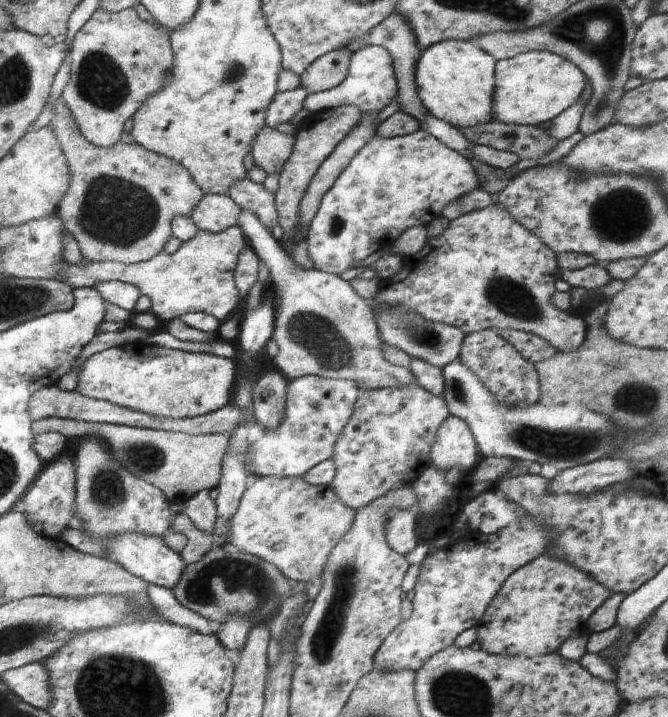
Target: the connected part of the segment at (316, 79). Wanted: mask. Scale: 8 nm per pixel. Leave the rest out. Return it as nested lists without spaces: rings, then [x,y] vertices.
[[[338,49],[317,58],[300,76],[302,88],[319,93],[337,87],[348,74],[352,55],[348,49]]]

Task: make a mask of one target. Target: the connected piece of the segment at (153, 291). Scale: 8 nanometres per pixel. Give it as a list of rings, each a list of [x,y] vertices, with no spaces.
[[[239,225],[227,228],[221,233],[199,230],[191,241],[181,243],[180,248],[174,254],[169,255],[162,250],[148,260],[132,264],[118,261],[86,261],[84,258],[78,264],[70,264],[64,261],[61,269],[58,271],[59,275],[57,278],[71,286],[73,290],[81,289],[82,287],[96,288],[98,283],[106,281],[122,281],[133,284],[140,289],[141,295],[148,295],[152,302],[148,312],[154,314],[161,325],[164,322],[194,311],[204,311],[214,315],[214,318],[221,322],[221,320],[226,320],[232,314],[232,310],[240,304],[241,294],[235,283],[235,272],[233,270],[240,251],[246,246],[249,246],[248,240]]]

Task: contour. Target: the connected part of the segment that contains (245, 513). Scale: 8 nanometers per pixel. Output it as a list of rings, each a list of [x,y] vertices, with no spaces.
[[[274,475],[252,479],[241,496],[236,514],[231,518],[229,542],[236,548],[274,564],[293,583],[310,582],[319,577],[331,550],[351,529],[357,512],[346,506],[332,488],[311,485],[301,478],[280,478]]]

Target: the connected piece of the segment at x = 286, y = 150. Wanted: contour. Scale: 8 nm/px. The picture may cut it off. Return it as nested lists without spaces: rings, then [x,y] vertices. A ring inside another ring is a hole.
[[[264,126],[254,139],[251,150],[252,158],[267,176],[279,176],[284,163],[292,154],[294,143],[294,135],[281,133],[276,129]]]

